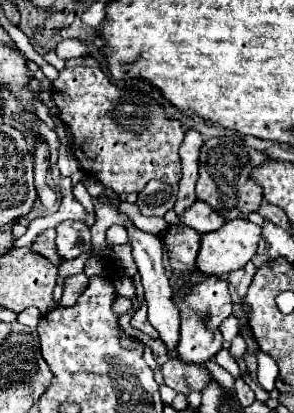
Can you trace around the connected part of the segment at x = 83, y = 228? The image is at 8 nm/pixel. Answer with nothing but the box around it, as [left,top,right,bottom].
[57,220,89,260]

